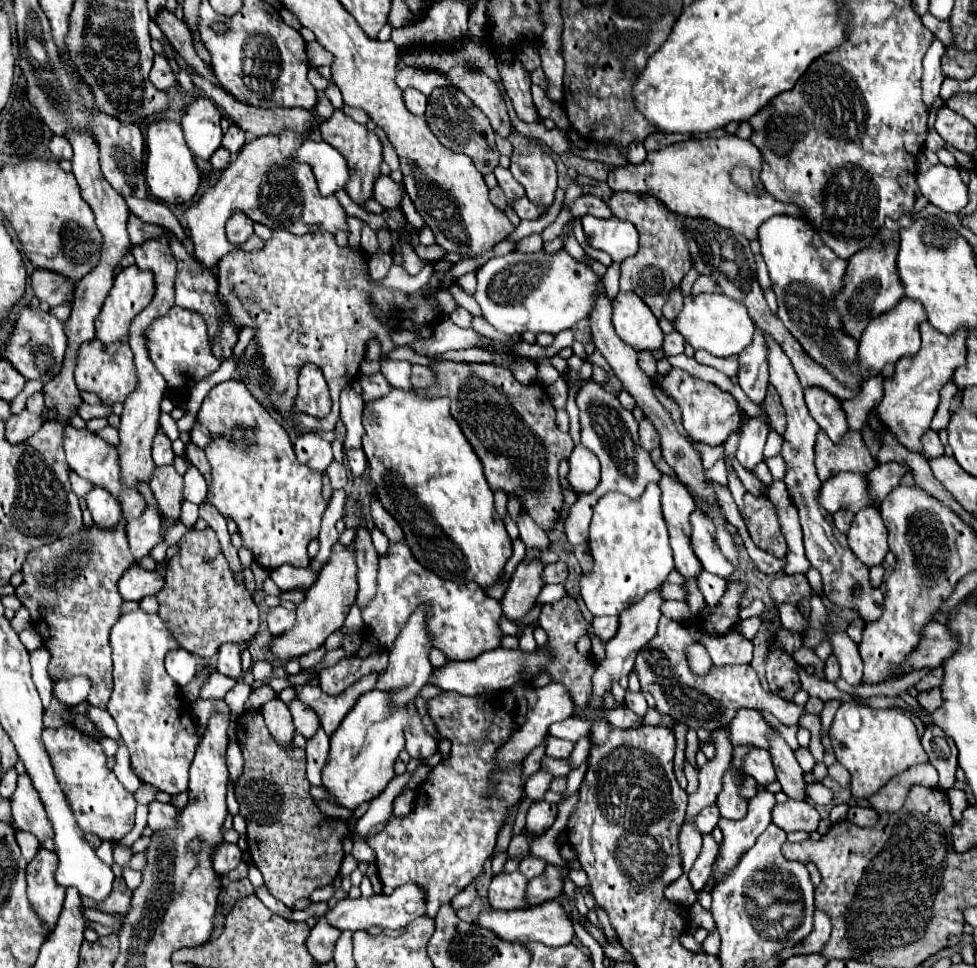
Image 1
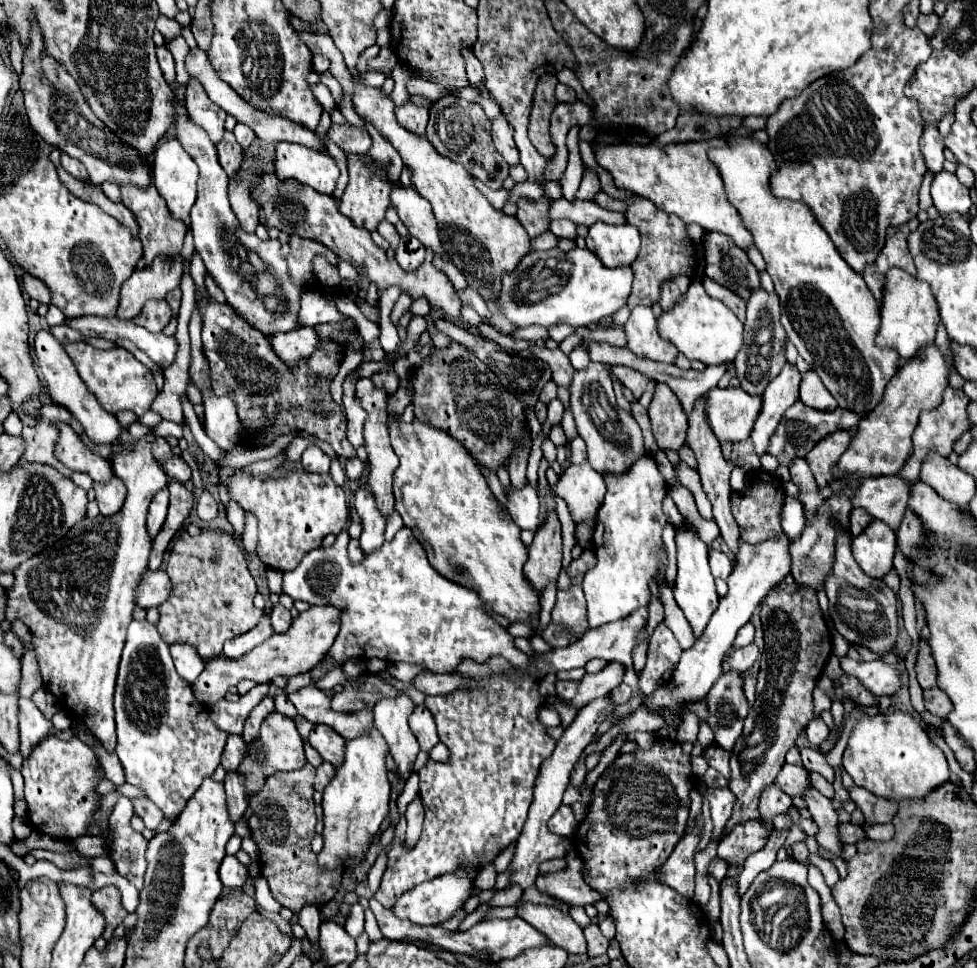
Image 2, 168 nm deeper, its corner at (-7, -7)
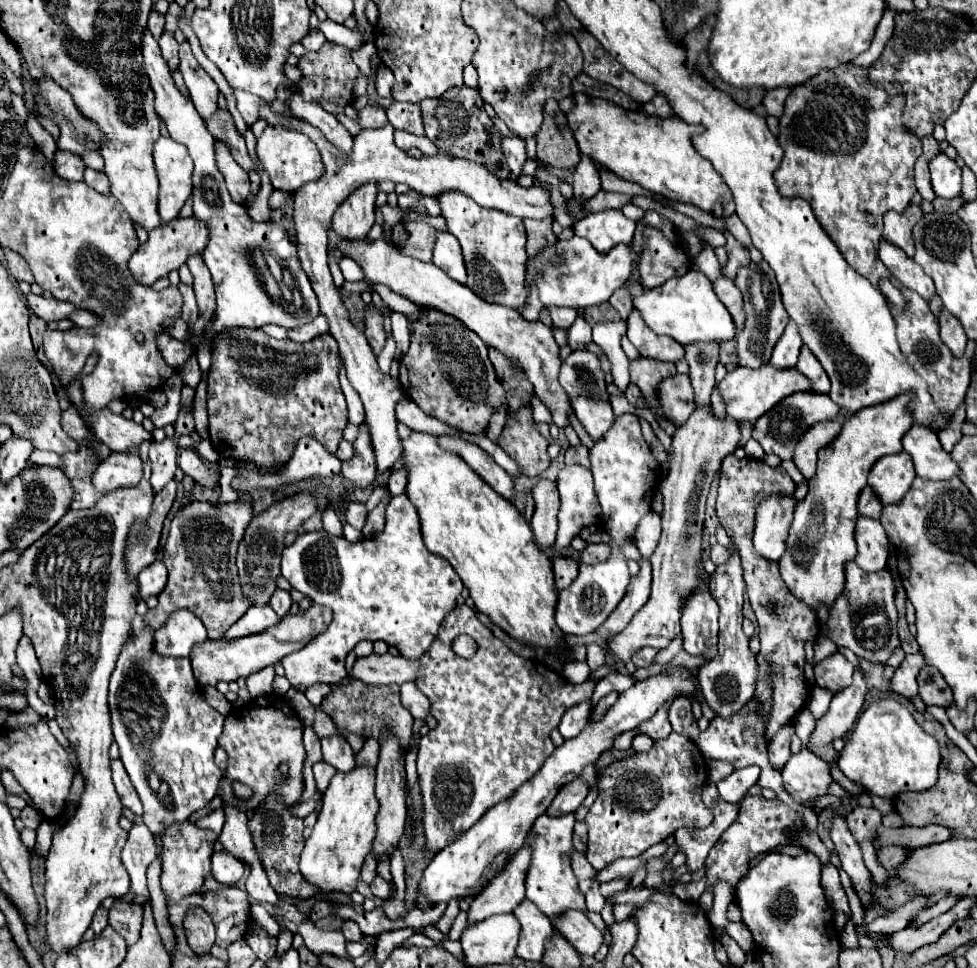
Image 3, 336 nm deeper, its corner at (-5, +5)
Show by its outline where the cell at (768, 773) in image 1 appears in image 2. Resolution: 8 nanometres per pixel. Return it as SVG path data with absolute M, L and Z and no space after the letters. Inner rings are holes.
M782 765L780 773L776 775L774 785L778 785L784 793L788 793L790 797L796 797L802 793L802 785L808 785L808 771L804 767L798 765Z

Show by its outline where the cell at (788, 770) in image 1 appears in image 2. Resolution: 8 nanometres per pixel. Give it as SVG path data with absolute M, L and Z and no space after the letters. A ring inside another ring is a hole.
M806 787L802 799L806 801L806 809L810 811L812 819L816 821L820 833L816 837L816 841L824 847L830 849L832 853L836 853L840 857L840 839L838 839L838 817L834 807L830 805L830 801L816 789Z

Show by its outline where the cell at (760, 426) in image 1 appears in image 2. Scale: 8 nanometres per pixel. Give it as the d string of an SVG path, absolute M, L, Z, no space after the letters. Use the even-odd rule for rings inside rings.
M784 365L782 373L768 383L768 387L762 395L762 411L756 419L752 435L750 435L754 453L758 457L762 457L768 451L770 437L774 435L784 411L798 399L800 381L802 381L802 377L798 377L798 373L794 373L794 369Z

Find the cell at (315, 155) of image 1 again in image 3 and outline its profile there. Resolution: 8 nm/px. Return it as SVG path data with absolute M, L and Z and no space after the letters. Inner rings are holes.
M266 125L262 135L256 139L256 155L258 155L264 171L268 173L272 187L278 191L294 193L304 183L316 181L322 175L322 159L320 159L316 145L310 141L310 137L306 137L304 133L294 131L294 129L286 129L280 125L276 125L276 127Z

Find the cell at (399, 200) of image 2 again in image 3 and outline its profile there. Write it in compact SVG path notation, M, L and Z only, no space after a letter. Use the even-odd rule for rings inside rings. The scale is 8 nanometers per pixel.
M438 233L432 263L440 267L444 273L448 273L448 277L452 277L454 281L466 285L466 265L464 265L462 249L456 237L452 237L450 233Z

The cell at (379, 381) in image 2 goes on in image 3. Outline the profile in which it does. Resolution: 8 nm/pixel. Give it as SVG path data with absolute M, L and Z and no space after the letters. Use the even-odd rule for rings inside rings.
M366 305L366 309L364 309L364 333L366 333L368 343L370 343L370 347L374 349L376 355L380 355L380 351L382 351L382 347L386 343L382 323L384 323L382 315L372 305Z

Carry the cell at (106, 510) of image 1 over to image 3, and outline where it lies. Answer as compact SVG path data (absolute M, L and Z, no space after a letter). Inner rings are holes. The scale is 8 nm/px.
M110 453L104 461L98 463L92 479L102 493L120 487L134 487L142 479L142 461L134 453Z

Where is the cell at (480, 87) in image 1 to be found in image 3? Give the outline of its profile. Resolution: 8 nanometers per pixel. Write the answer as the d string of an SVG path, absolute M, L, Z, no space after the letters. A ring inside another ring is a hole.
M504 137L502 139L502 149L504 149L504 155L506 155L506 161L508 161L508 167L510 167L510 173L514 177L520 177L522 175L522 167L524 167L524 161L526 161L526 147L524 147L524 141L520 137Z

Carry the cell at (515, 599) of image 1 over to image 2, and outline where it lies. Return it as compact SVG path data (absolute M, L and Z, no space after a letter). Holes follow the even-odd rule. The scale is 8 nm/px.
M548 515L546 525L538 529L532 545L528 547L528 561L524 575L532 587L542 593L546 585L556 583L562 569L562 535L556 515Z

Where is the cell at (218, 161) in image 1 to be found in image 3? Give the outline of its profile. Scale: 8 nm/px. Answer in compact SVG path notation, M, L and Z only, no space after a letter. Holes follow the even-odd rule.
M218 109L210 119L204 121L206 123L206 129L210 131L210 135L214 139L220 139L228 145L232 157L236 159L236 163L246 171L256 171L256 163L250 159L248 151L246 151L246 145L244 145L244 137L238 133L236 125L234 125L234 119L232 115L228 113L228 109Z

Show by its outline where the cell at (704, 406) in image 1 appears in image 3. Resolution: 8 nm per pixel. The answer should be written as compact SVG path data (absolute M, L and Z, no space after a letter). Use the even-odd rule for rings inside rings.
M766 363L760 369L748 369L748 367L736 367L732 373L728 373L720 383L718 389L722 393L722 399L726 403L726 413L730 417L736 417L736 421L754 421L760 415L764 415L768 409L772 409L780 399L788 397L790 393L810 393L812 385L810 381L796 369L776 369L774 365Z

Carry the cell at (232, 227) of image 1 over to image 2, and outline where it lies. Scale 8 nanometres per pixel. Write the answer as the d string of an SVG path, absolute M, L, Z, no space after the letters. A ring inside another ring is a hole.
M232 177L230 185L228 185L228 199L230 199L234 215L240 221L240 227L246 233L254 233L260 223L258 221L260 209L258 209L258 203L250 197L250 183L242 181L238 177Z

